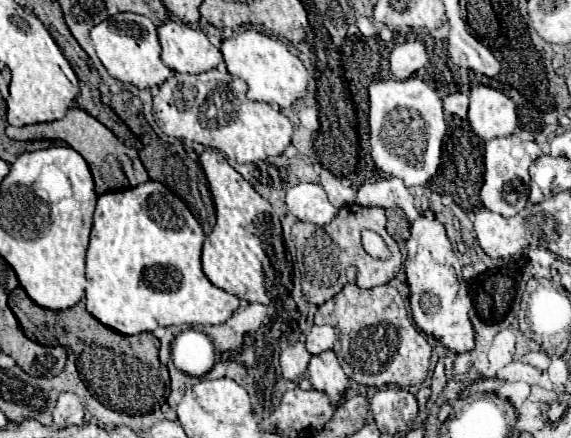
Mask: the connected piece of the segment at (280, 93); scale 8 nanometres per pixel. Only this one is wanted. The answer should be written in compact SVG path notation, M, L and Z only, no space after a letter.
M246 29L232 39L224 39L220 51L224 55L228 73L246 81L248 85L246 97L250 101L262 101L286 109L294 105L298 99L306 97L308 71L302 65L302 61L286 49L286 45L280 39L268 37L254 29Z

